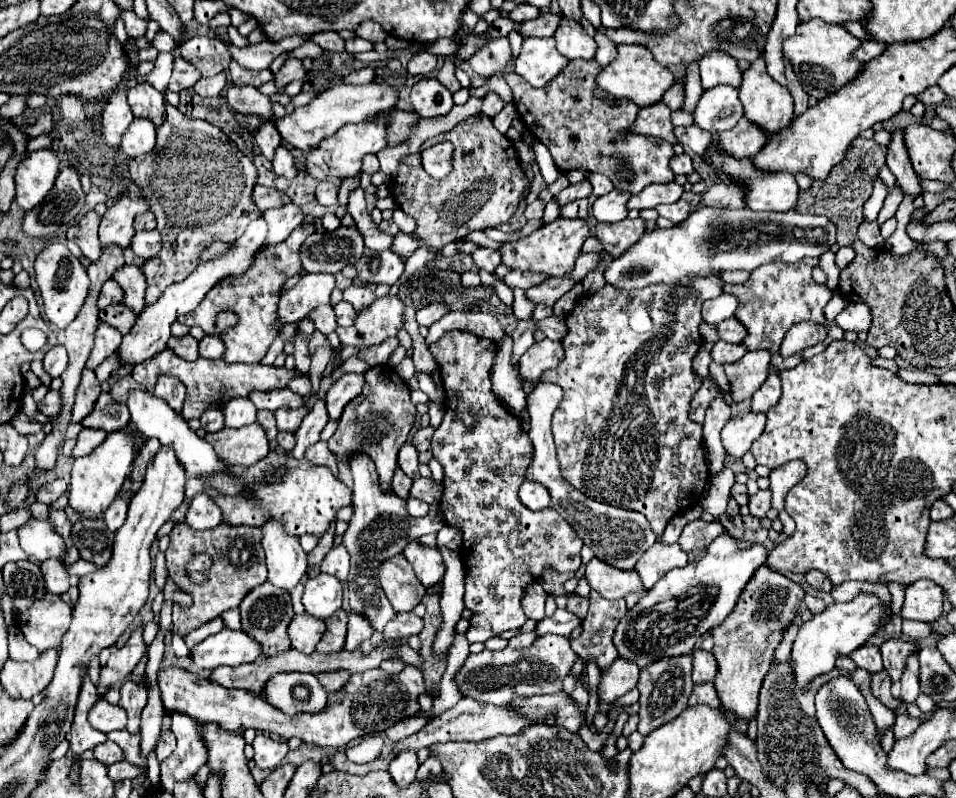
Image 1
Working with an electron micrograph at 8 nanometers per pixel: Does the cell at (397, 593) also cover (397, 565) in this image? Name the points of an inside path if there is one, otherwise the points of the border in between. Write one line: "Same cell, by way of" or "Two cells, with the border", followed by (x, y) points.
Same cell, by way of (392, 579)

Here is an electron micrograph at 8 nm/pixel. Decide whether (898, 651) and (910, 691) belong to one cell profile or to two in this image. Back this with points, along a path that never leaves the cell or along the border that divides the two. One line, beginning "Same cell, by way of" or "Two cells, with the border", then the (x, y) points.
Two cells, with the border (900, 681), (902, 674), (904, 673), (907, 661), (909, 660), (909, 657), (911, 655), (917, 654)

